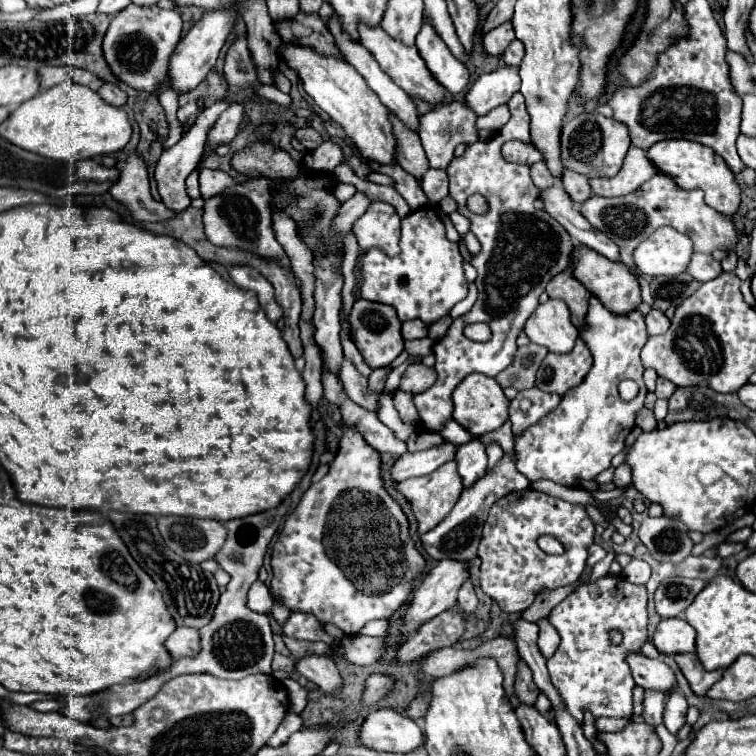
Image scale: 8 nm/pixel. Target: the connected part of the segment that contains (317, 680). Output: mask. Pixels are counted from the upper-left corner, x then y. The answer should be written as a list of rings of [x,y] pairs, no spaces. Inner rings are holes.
[[[305,657],[295,665],[297,673],[309,679],[315,687],[319,687],[325,695],[335,695],[343,687],[343,679],[337,671],[337,665],[327,657]]]

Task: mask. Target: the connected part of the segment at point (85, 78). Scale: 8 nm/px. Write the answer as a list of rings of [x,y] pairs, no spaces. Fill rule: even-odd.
[[[41,67],[37,71],[37,75],[39,75],[41,89],[49,89],[63,81],[75,81],[93,91],[97,91],[103,85],[103,81],[99,77],[95,77],[93,73],[89,73],[85,69],[77,69],[77,67]]]

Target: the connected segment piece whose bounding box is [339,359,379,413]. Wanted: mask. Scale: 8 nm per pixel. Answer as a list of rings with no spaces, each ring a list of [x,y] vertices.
[[[345,359],[339,377],[341,377],[341,383],[343,383],[343,387],[345,387],[345,393],[349,395],[349,399],[351,399],[355,405],[359,405],[359,407],[363,407],[363,409],[367,409],[367,411],[377,413],[377,409],[379,409],[379,393],[369,391],[367,377],[359,375],[351,361]]]

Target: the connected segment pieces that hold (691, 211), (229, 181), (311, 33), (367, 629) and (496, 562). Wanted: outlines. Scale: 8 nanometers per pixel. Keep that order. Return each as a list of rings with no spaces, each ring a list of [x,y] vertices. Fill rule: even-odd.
[[[657,173],[651,177],[647,183],[643,183],[637,191],[625,195],[625,197],[589,197],[579,205],[581,215],[593,223],[599,231],[609,235],[619,249],[621,249],[621,263],[633,263],[633,251],[637,249],[639,243],[643,243],[655,229],[669,225],[685,235],[691,237],[695,251],[699,253],[713,253],[715,249],[723,251],[733,251],[737,245],[737,231],[731,221],[731,217],[721,215],[719,211],[711,209],[703,201],[703,191],[693,189],[685,191],[675,185],[675,181],[663,173]]]
[[[201,169],[199,173],[199,187],[201,187],[201,197],[207,201],[211,197],[217,197],[217,195],[223,195],[225,191],[229,191],[229,187],[235,187],[237,181],[227,175],[225,171],[217,169]]]
[[[299,13],[293,21],[281,21],[279,35],[283,41],[299,43],[303,47],[311,47],[313,51],[321,55],[335,55],[339,59],[345,59],[335,45],[333,35],[327,31],[327,27],[321,23],[319,15],[303,15]]]
[[[385,619],[373,620],[367,623],[359,632],[361,635],[366,636],[384,636],[388,633],[389,622]]]
[[[535,489],[517,491],[513,495],[509,493],[491,507],[483,527],[477,551],[481,557],[481,589],[501,607],[503,613],[522,613],[538,592],[573,585],[579,579],[585,567],[587,547],[593,543],[593,533],[593,521],[581,505],[571,505]],[[545,533],[555,535],[565,545],[561,557],[541,553],[535,541]]]

